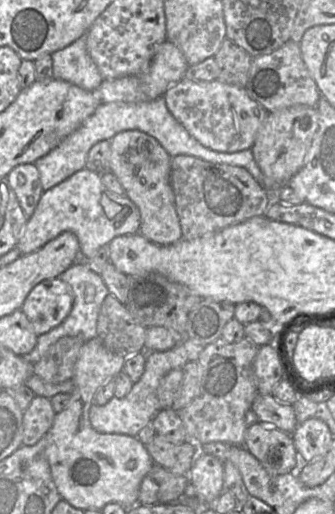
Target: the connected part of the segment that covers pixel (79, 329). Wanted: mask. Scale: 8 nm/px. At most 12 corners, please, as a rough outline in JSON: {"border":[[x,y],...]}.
{"border":[[74,262],[58,278],[73,291],[67,318],[22,355],[37,362],[61,337],[97,337],[110,294],[102,277]]}

